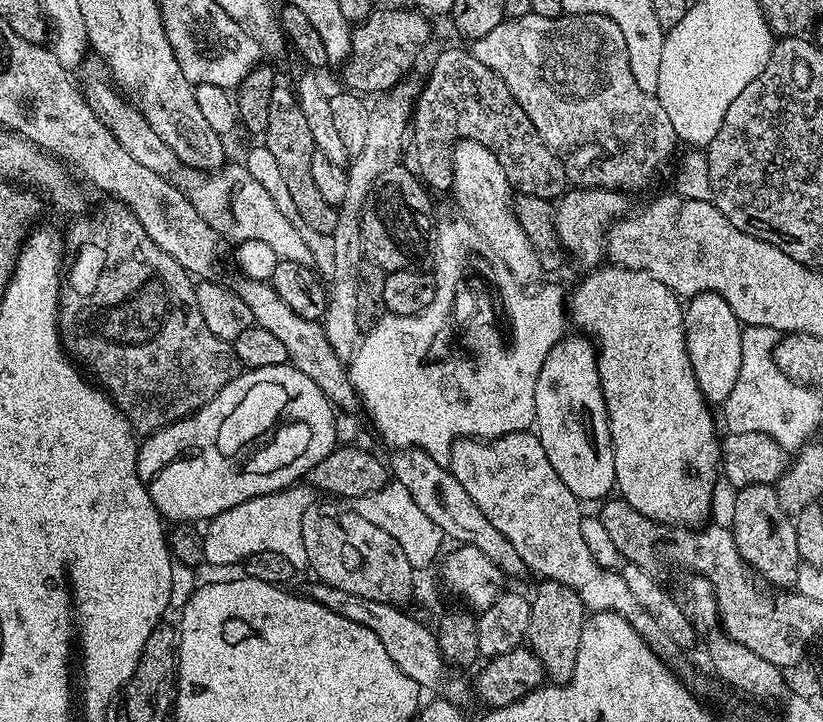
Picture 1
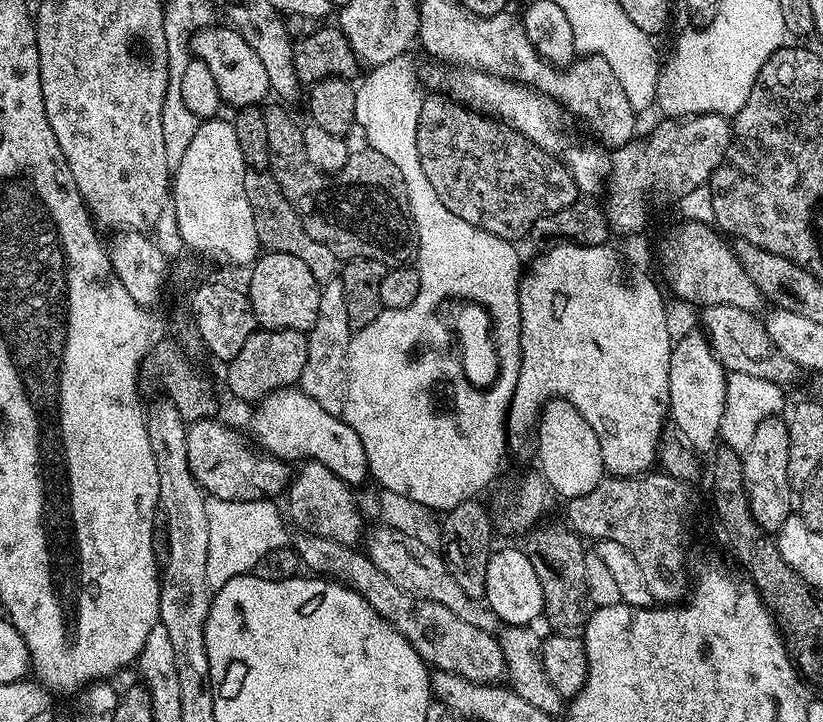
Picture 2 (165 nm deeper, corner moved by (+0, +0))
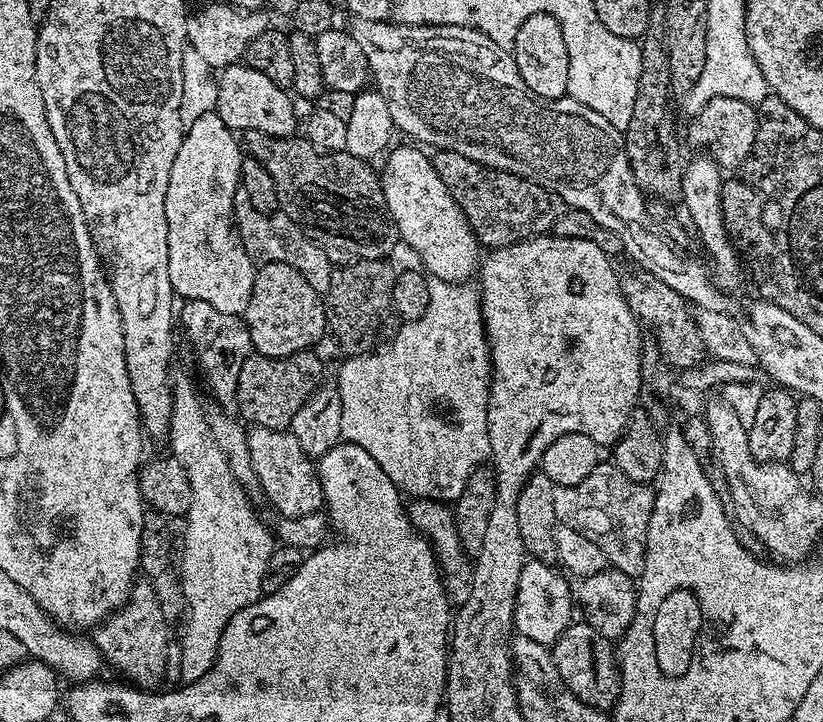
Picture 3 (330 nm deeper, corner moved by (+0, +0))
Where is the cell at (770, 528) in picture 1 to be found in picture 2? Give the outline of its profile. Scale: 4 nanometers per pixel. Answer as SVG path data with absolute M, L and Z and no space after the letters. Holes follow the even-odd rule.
M779 415L759 422L750 448L742 453L742 473L745 474L750 513L758 526L771 534L779 532L786 518L794 512L794 489L790 486L790 474L786 474L786 458L789 454L788 426Z

